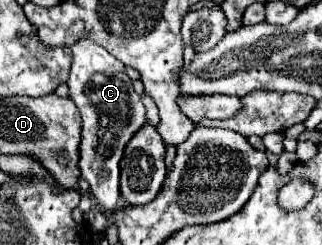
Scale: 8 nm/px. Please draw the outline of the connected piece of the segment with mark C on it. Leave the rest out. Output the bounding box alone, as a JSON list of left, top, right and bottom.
[66,39,146,213]

